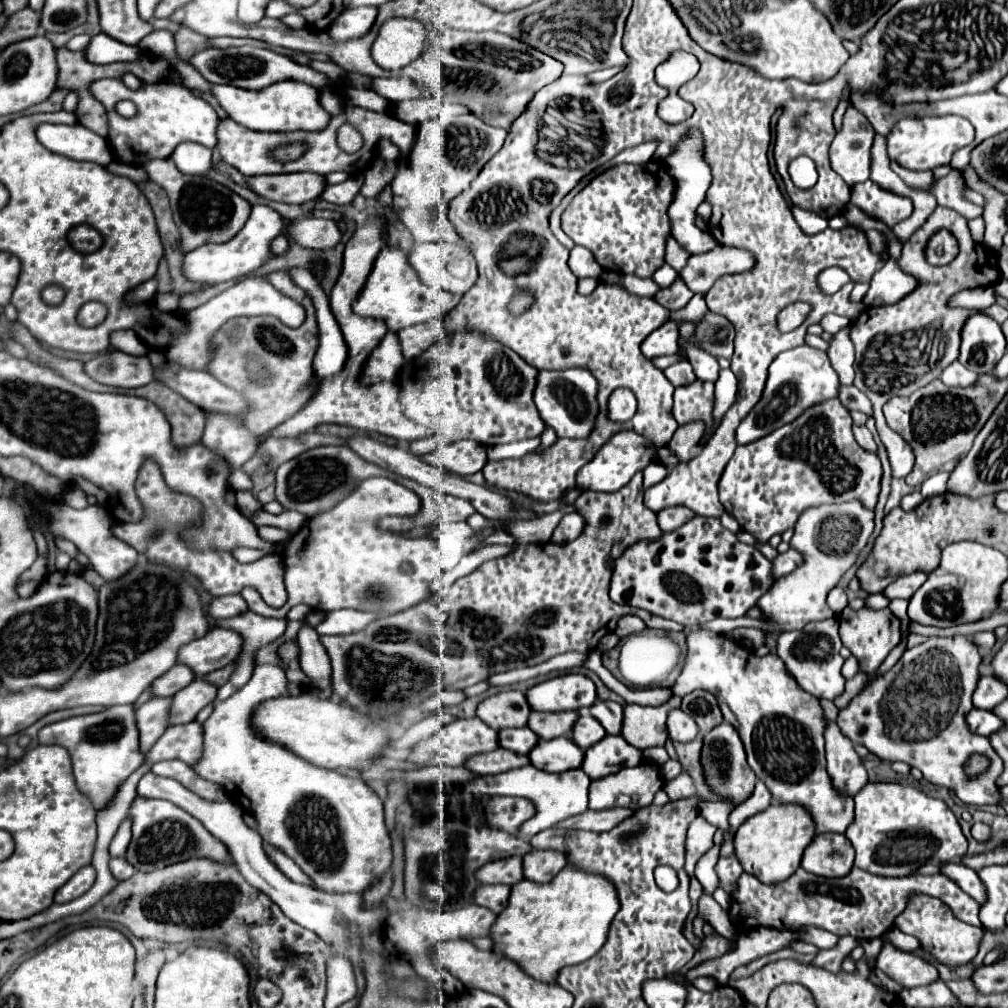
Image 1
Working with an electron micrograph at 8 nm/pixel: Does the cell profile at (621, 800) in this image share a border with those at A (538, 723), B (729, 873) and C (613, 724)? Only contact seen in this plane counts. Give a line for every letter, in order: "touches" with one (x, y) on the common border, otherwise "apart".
A: apart
B: apart
C: apart

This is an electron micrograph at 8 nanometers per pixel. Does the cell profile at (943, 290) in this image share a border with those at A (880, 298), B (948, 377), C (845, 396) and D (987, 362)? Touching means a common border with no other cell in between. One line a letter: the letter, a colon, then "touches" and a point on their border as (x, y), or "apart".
A: touches (907, 273)
B: touches (945, 367)
C: touches (866, 396)
D: touches (958, 334)

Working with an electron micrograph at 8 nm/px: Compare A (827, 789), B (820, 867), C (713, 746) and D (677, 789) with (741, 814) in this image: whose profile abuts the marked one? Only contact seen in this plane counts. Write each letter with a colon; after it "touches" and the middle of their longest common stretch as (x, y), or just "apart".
A: touches (766, 788)
B: apart
C: touches (749, 796)
D: apart

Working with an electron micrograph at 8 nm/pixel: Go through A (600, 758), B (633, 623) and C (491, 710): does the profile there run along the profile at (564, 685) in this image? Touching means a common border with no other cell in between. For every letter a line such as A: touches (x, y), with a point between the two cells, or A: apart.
A: apart
B: apart
C: touches (527, 701)

